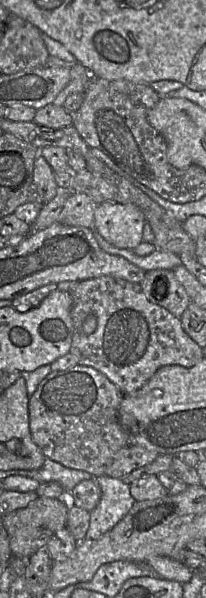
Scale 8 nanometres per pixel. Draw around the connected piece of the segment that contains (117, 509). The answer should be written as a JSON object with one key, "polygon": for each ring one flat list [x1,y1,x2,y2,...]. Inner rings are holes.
{"polygon":[[99,476,95,478,101,489,101,497,97,506,90,511,89,527,85,538,98,539,111,530,131,509,135,499,130,494,129,484,123,482,121,478,110,476]]}

